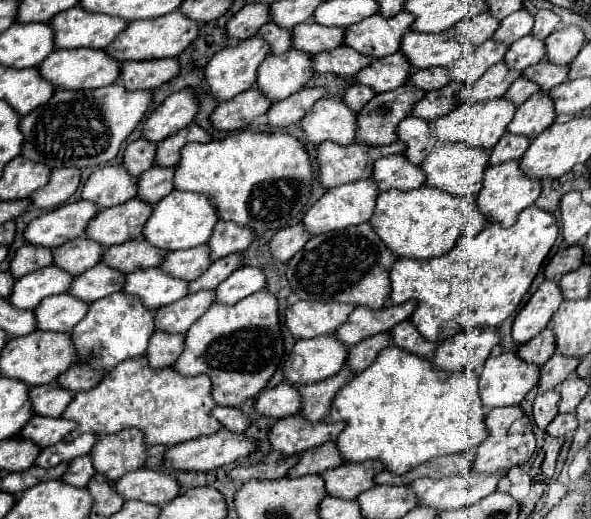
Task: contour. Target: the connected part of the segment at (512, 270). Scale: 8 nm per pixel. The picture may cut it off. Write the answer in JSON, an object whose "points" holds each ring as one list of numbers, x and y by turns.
{"points":[[531,205,521,211,517,223,509,229,499,223,487,223,487,227,475,237,459,237,455,247,439,255,437,259,397,259,391,269,391,305,405,303,409,299,417,301,417,309,411,315,411,321,419,329,419,333,429,341,443,341,455,333,471,331,473,327,487,325,499,327,521,303,523,295,529,291,535,275,539,273,545,257,555,245,559,235,557,221,551,213]]}

